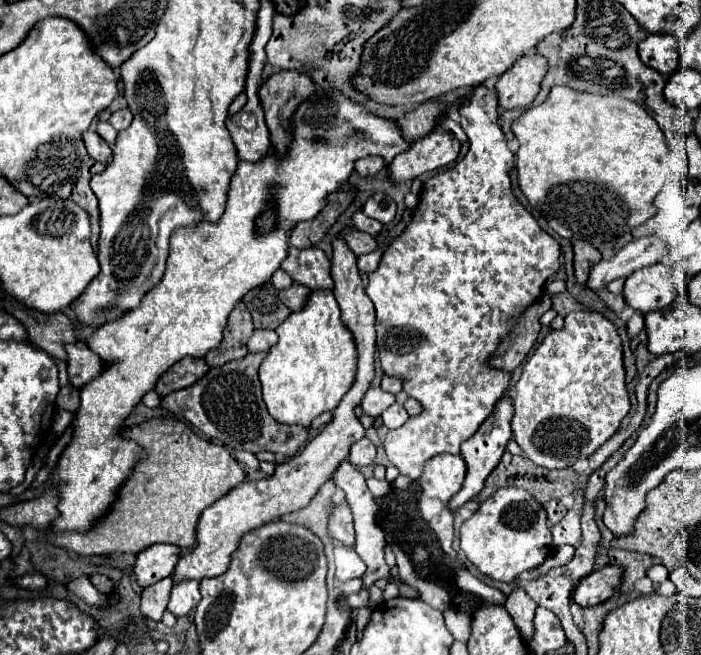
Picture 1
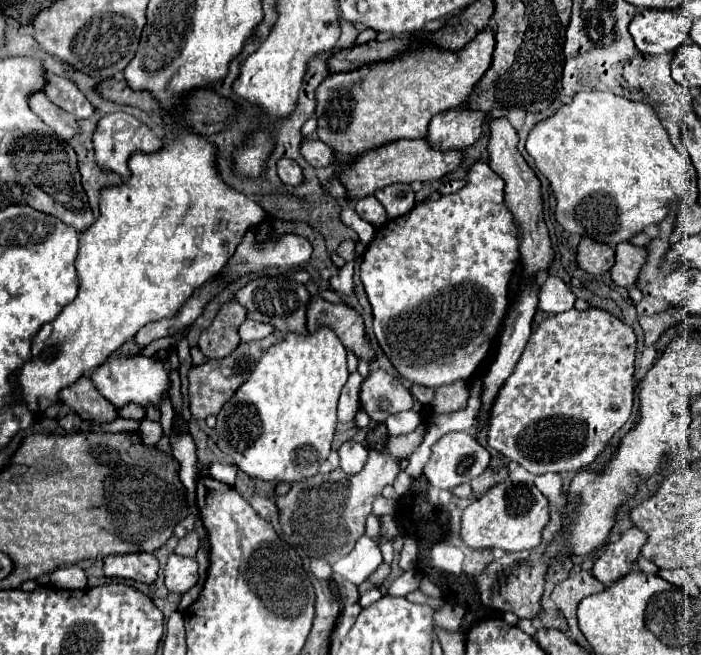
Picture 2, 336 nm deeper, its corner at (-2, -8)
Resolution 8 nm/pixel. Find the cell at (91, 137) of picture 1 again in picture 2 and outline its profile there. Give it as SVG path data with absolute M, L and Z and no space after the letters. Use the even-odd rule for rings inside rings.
M44 93L32 95L30 107L60 139L70 141L78 133L78 119L72 113L58 109L58 105L54 105Z

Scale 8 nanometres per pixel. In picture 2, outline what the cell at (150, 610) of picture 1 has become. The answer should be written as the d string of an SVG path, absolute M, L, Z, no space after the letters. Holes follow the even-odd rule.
M192 531L192 533L188 533L188 535L178 543L178 547L174 549L174 553L184 555L184 557L194 557L196 551L198 551L198 547L200 547L200 543L198 543L198 533Z

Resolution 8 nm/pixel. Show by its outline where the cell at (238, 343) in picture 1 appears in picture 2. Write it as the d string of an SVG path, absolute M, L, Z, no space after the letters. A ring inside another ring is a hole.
M238 301L222 305L212 325L200 335L200 351L208 359L224 359L226 355L230 355L240 343L238 327L242 325L242 321L246 321L246 309L238 305Z

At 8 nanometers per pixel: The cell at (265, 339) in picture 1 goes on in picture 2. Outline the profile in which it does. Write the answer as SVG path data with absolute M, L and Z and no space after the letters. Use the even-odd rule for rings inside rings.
M246 319L240 325L240 339L242 341L258 341L258 339L264 339L264 337L268 337L272 333L276 333L276 329L272 325L266 325L266 323Z

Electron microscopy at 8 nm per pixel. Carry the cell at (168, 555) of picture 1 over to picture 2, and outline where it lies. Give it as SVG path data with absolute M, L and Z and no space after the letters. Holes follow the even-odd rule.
M126 553L110 555L104 559L104 573L108 577L122 577L148 585L158 577L158 569L160 563L154 553Z

